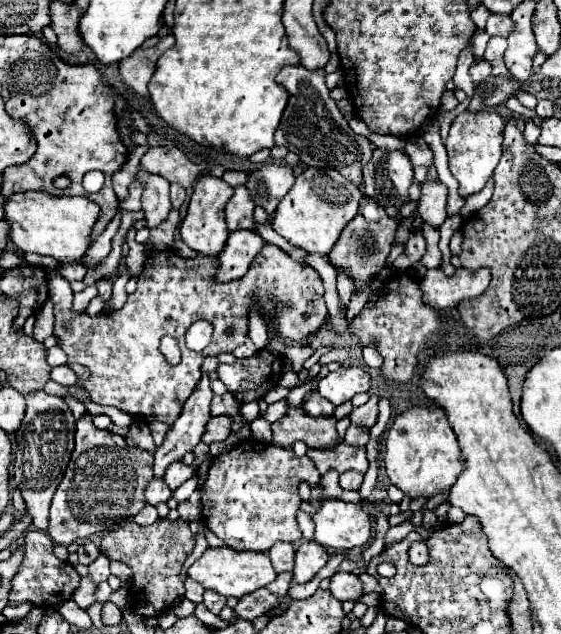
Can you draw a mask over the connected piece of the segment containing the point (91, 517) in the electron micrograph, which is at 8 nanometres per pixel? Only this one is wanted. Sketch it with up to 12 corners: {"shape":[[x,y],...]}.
{"shape":[[76,420],[76,448],[50,504],[68,546],[138,514],[152,454]]}

